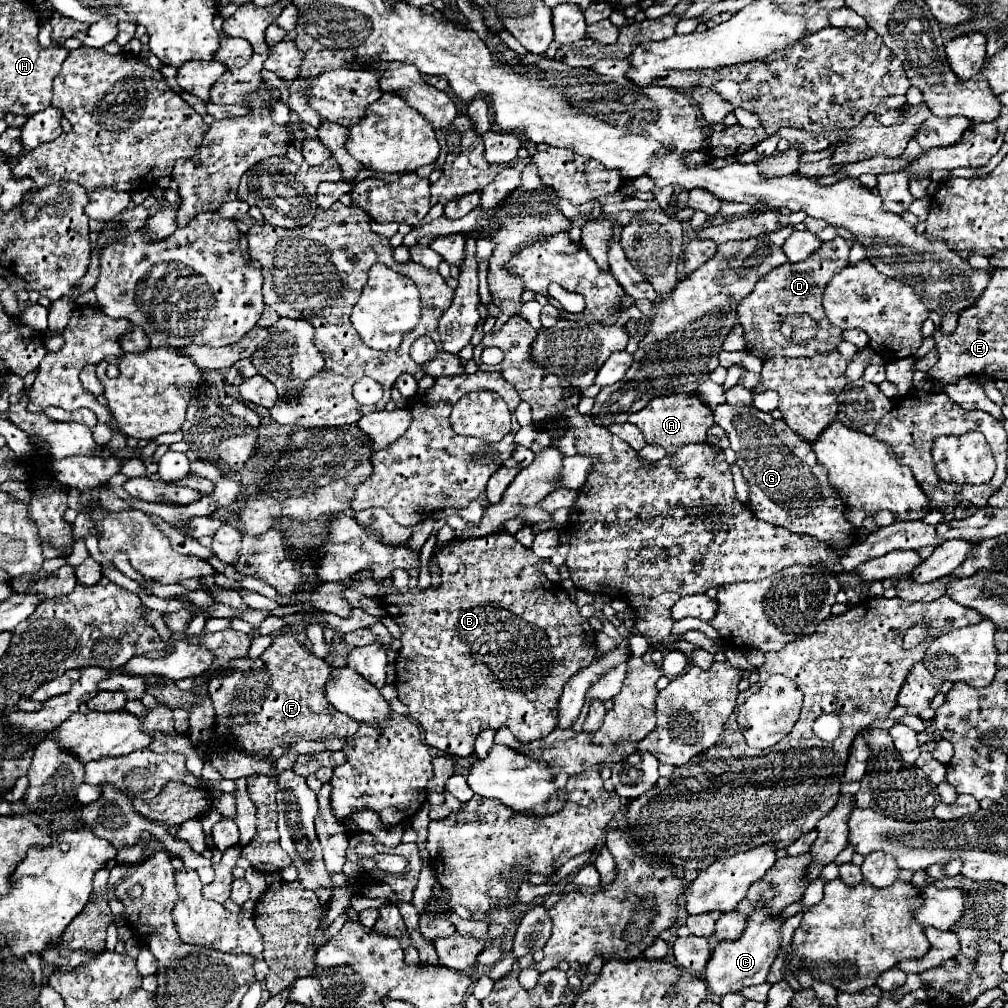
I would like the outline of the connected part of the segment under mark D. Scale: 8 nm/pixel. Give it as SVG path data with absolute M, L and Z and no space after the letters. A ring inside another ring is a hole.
M834 238L830 242L824 242L818 252L814 252L808 260L796 262L796 264L782 264L776 270L768 272L758 280L754 290L738 304L738 322L744 328L744 340L750 352L758 350L762 358L772 356L814 356L820 352L836 350L836 346L842 340L842 330L830 326L824 310L822 310L822 294L826 284L834 274L838 274L844 266L848 266L848 254L850 246L844 238ZM788 314L808 314L818 322L818 334L804 344L792 344L786 338L782 338L780 324L782 318L788 318Z

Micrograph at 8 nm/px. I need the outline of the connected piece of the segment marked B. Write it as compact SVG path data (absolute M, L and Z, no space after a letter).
M506 532L490 534L490 536L486 536L486 538L474 538L474 540L454 540L454 542L448 542L448 544L444 544L444 546L442 546L439 550L434 551L434 555L430 559L428 565L429 568L431 566L432 559L436 559L438 564L440 564L440 578L442 581L442 586L440 586L440 588L426 588L426 590L400 590L400 592L396 592L396 594L388 594L388 596L384 596L384 598L382 598L382 604L384 604L384 608L388 610L390 618L392 618L392 620L394 620L394 622L402 628L402 632L404 632L404 636L402 636L402 650L400 650L400 654L398 654L398 664L396 664L396 672L398 672L398 680L396 680L398 698L400 698L400 702L402 702L402 704L406 704L410 718L412 718L414 722L418 722L418 724L420 724L420 728L424 730L424 740L426 740L426 744L428 744L428 746L432 746L432 748L436 748L436 750L442 750L442 752L446 752L446 754L450 754L450 756L470 756L470 754L474 752L474 740L476 740L476 736L478 736L482 730L486 730L486 728L490 728L490 730L498 730L498 728L506 726L506 728L510 728L510 730L512 730L512 734L514 734L520 742L532 742L532 740L538 740L538 738L546 738L546 734L550 734L550 732L556 728L556 726L554 726L554 722L558 722L558 698L560 698L560 694L562 694L564 684L568 682L568 678L570 678L572 674L576 674L578 670L582 670L584 666L590 666L590 664L594 662L594 656L596 656L596 646L594 646L594 642L596 642L596 632L590 628L588 620L580 616L580 608L578 608L578 606L570 600L570 596L568 596L562 588L560 588L560 584L550 582L544 574L540 574L540 572L536 570L536 562L538 562L538 558L534 558L534 554L530 554L530 550L528 550L528 548L524 548L522 544L518 544L518 542L516 542L516 538L514 538L514 536L510 536L510 534L506 534Z

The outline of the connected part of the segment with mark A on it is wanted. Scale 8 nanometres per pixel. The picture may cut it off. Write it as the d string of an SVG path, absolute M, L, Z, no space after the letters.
M670 394L650 400L642 410L630 414L630 424L638 426L648 444L660 444L668 454L674 454L688 442L706 442L706 430L714 424L712 410L696 394Z

